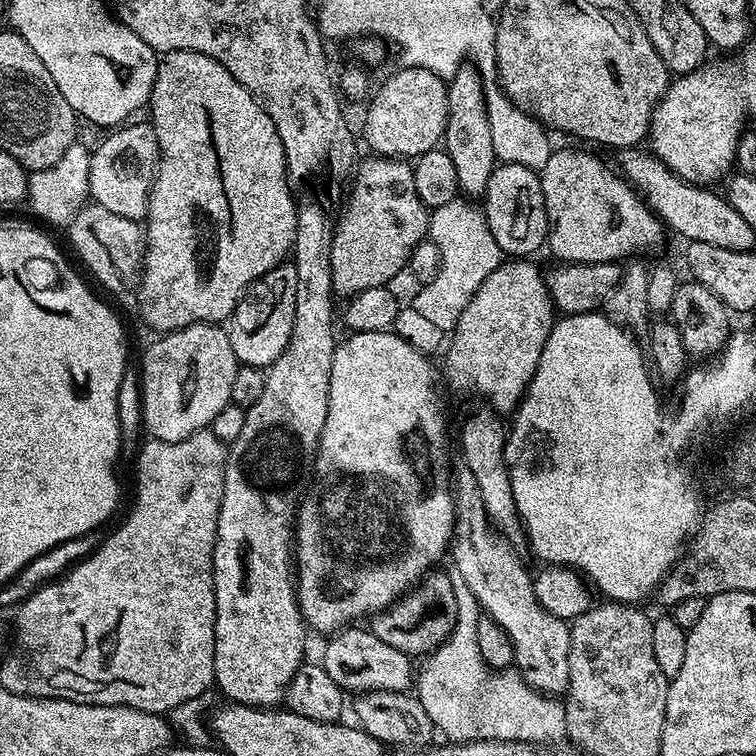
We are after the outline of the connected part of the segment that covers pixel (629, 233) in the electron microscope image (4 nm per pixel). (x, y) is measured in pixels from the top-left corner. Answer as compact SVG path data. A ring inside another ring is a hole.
M576 148L553 151L546 166L539 169L542 194L546 210L550 214L550 248L560 262L570 264L593 264L594 262L620 262L632 258L635 252L656 244L666 235L660 219L652 215L648 205L640 199L635 188L615 167L607 168L596 156L579 152Z

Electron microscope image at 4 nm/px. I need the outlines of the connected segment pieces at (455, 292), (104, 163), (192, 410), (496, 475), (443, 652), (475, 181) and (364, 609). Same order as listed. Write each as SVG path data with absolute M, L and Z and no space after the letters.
M457 198L446 202L446 206L431 209L428 218L427 239L432 240L436 252L440 255L440 265L429 284L424 284L410 300L410 306L423 317L437 325L445 334L456 327L458 318L462 318L462 310L474 298L478 286L498 270L502 262L502 253L498 242L494 242L494 234L490 234L488 220L479 207L476 208L471 199Z
M128 122L115 130L109 131L108 136L97 148L91 149L90 158L90 186L89 195L95 203L101 204L119 217L140 222L148 215L148 195L152 189L152 183L156 177L156 168L160 165L160 147L158 138L154 134L151 123L136 124Z
M191 324L176 332L165 332L144 352L142 366L143 427L153 440L182 442L190 434L203 432L222 410L230 403L230 386L238 361L230 346L227 331L220 324Z
M483 406L469 414L460 430L460 452L464 455L463 467L474 474L474 482L478 482L478 491L482 494L482 506L486 506L488 521L492 527L513 546L525 543L526 537L516 512L514 494L510 486L510 474L504 461L505 421L498 415L495 408Z
M457 575L451 577L454 586L454 602L458 602L458 618L454 630L447 642L440 645L435 652L427 657L424 669L419 669L418 679L414 684L414 692L422 702L426 714L430 714L430 722L437 733L440 732L452 742L466 740L517 740L531 744L555 745L555 740L563 741L566 730L566 714L564 705L559 699L553 698L538 689L532 688L515 670L493 670L482 658L478 650L478 622L482 618L480 603L470 594L470 586L462 582Z
M461 66L452 79L447 81L449 96L449 117L443 134L442 147L454 161L458 173L458 186L468 198L483 197L490 182L490 174L498 161L494 154L494 138L490 138L490 118L486 118L484 81L472 66Z
M393 330L382 332L352 332L345 340L341 339L334 350L334 358L330 366L330 398L328 399L328 413L326 414L326 426L322 426L320 435L320 449L316 452L314 461L314 476L316 472L316 496L312 496L299 505L298 511L294 516L294 576L296 581L296 601L300 607L300 612L304 615L304 623L313 633L324 632L323 634L335 634L341 628L349 627L359 616L371 618L378 612L391 609L411 589L419 585L425 579L428 567L439 558L440 555L449 551L450 545L454 540L456 530L456 502L453 489L450 487L450 472L448 476L448 448L444 445L444 408L440 405L440 396L436 393L436 376L432 373L432 364L425 353L420 352L407 340L404 340L399 333Z

